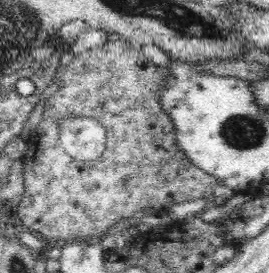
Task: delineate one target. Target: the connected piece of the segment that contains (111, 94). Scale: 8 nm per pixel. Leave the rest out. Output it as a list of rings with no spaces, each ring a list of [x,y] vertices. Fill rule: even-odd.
[[[118,39],[107,41],[92,50],[78,48],[77,54],[62,74],[60,87],[48,98],[48,101],[46,101],[42,121],[38,124],[37,128],[29,134],[26,143],[27,152],[21,158],[24,163],[24,192],[21,196],[20,203],[17,205],[19,217],[21,221],[23,221],[23,224],[25,224],[25,228],[34,234],[42,236],[47,242],[59,239],[64,239],[66,242],[79,240],[102,241],[104,230],[107,230],[109,226],[113,226],[115,222],[127,221],[127,218],[133,218],[133,214],[139,212],[139,210],[152,210],[155,215],[163,216],[171,206],[179,204],[179,202],[189,202],[189,200],[199,200],[199,198],[211,199],[211,192],[215,193],[218,180],[214,176],[203,172],[201,168],[193,164],[193,161],[185,155],[185,151],[181,151],[181,147],[179,147],[177,137],[175,136],[173,119],[169,118],[169,113],[165,112],[165,109],[161,108],[161,105],[157,102],[157,98],[159,98],[159,86],[161,86],[161,82],[163,82],[165,78],[169,78],[169,67],[147,61],[141,49],[135,50],[131,47],[130,40]],[[66,116],[91,117],[97,119],[106,128],[108,146],[99,159],[89,160],[89,162],[83,162],[83,160],[78,161],[72,156],[69,156],[61,148],[59,144],[60,124],[58,124],[58,120]]]

